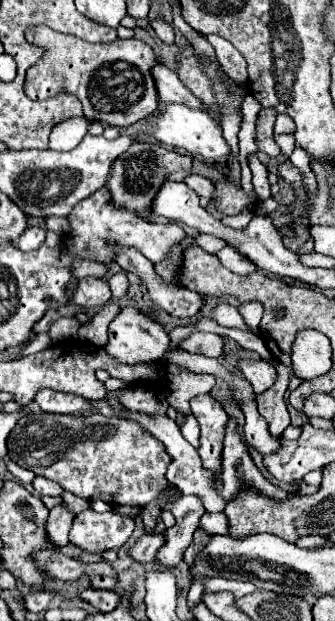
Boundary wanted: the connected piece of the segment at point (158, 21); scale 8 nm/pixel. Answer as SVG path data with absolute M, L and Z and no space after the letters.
M160 16L154 18L154 20L150 22L150 26L152 26L152 30L158 34L158 38L160 38L162 42L166 42L166 44L174 44L174 28L172 28L170 24L166 24Z

